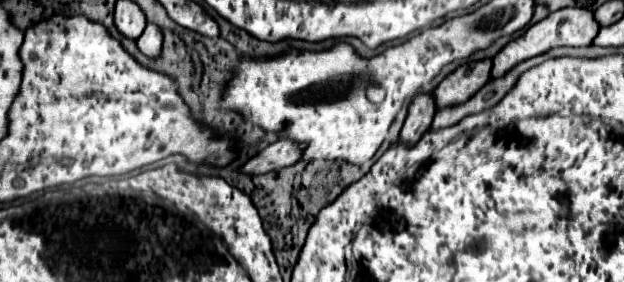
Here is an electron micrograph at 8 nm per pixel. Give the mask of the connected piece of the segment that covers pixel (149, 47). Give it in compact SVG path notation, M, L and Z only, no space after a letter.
M146 24L144 32L136 42L140 52L144 52L146 56L158 56L162 50L162 30L158 30L158 26L154 24Z

